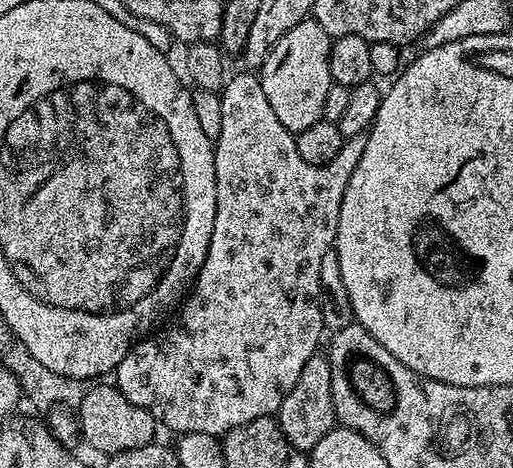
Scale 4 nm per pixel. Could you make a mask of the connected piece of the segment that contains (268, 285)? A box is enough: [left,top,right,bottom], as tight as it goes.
[112,72,366,436]

